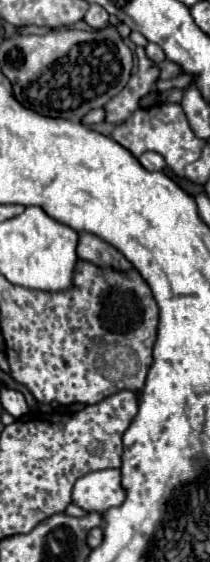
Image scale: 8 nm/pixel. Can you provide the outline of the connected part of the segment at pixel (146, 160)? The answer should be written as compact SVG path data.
M145 152L145 154L141 154L141 156L139 156L139 162L141 162L141 166L147 168L147 170L163 170L163 168L165 168L165 160L163 160L163 156L157 154L157 152Z

